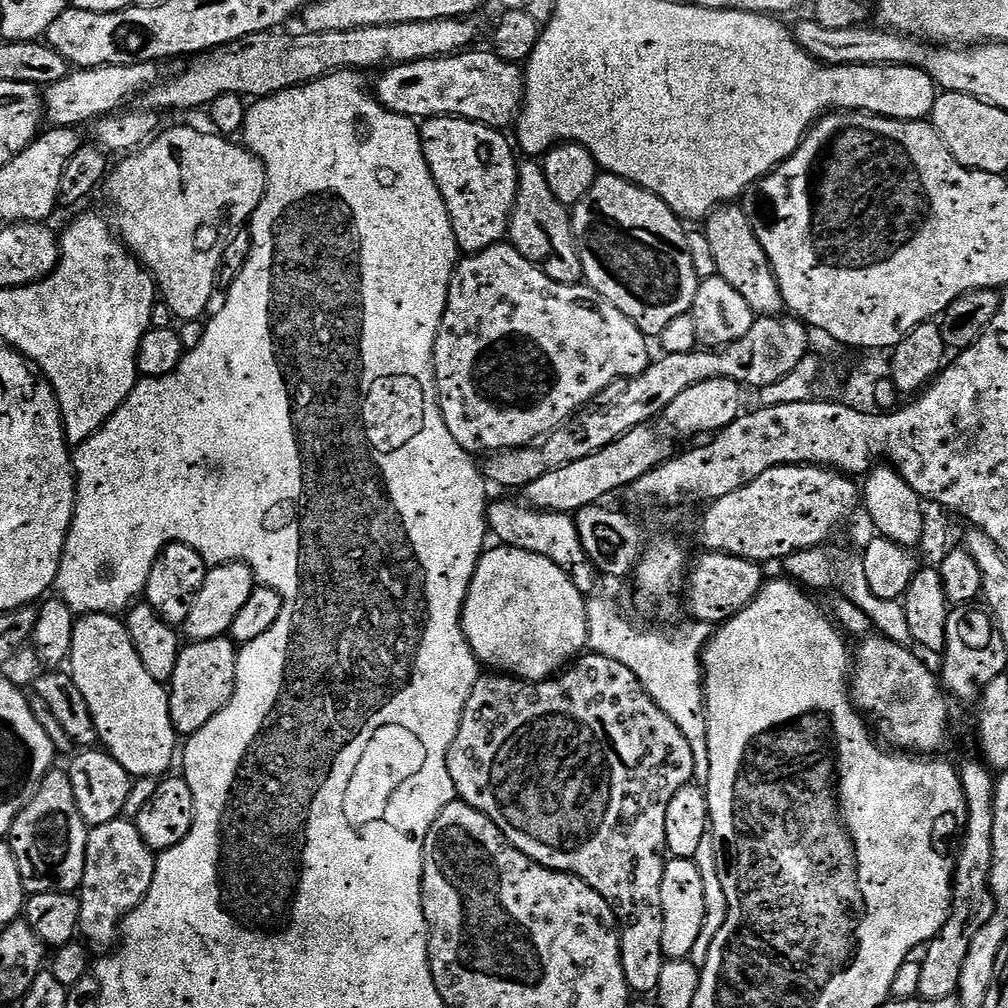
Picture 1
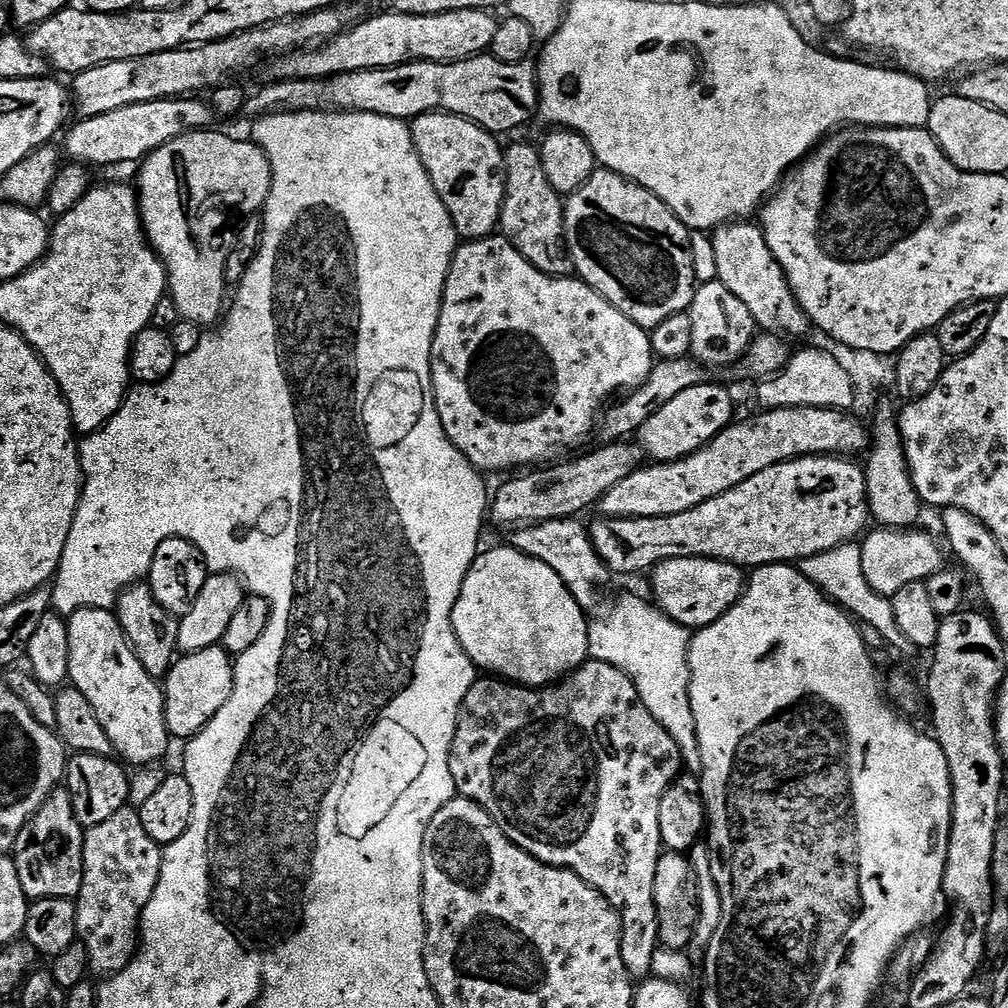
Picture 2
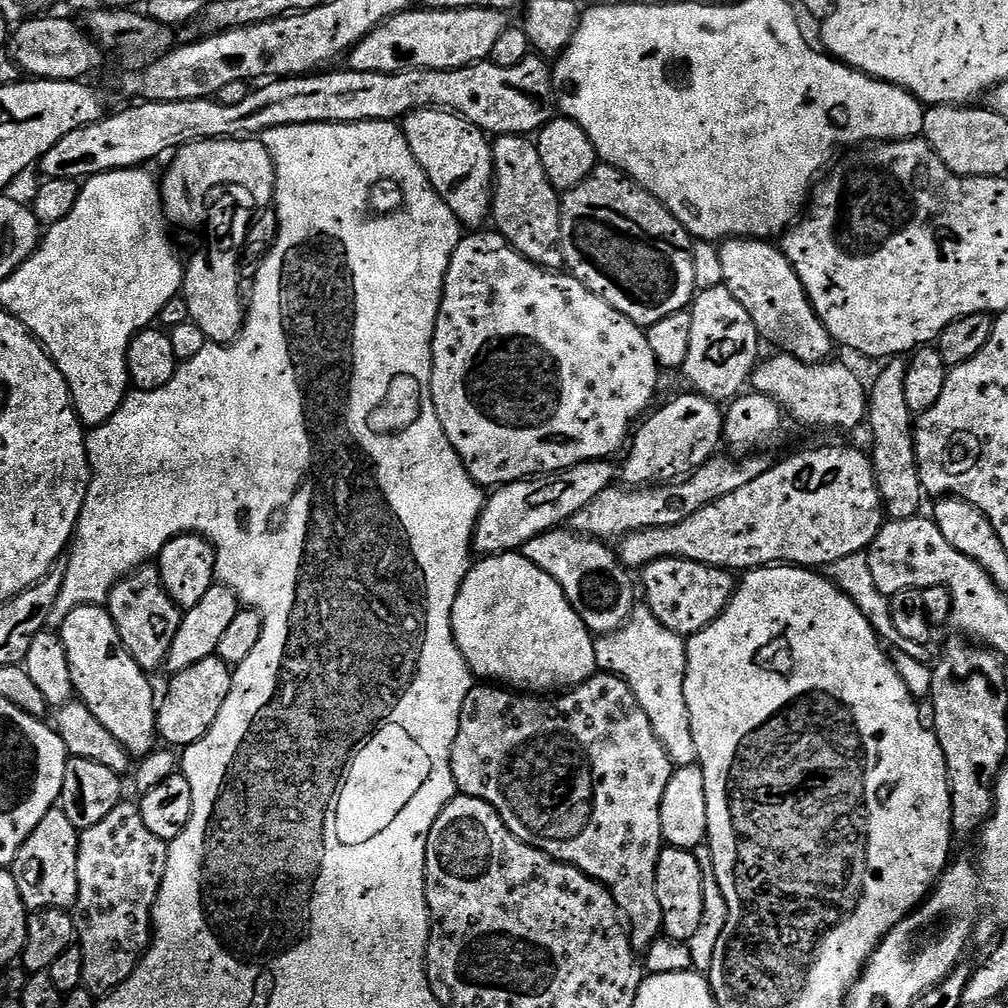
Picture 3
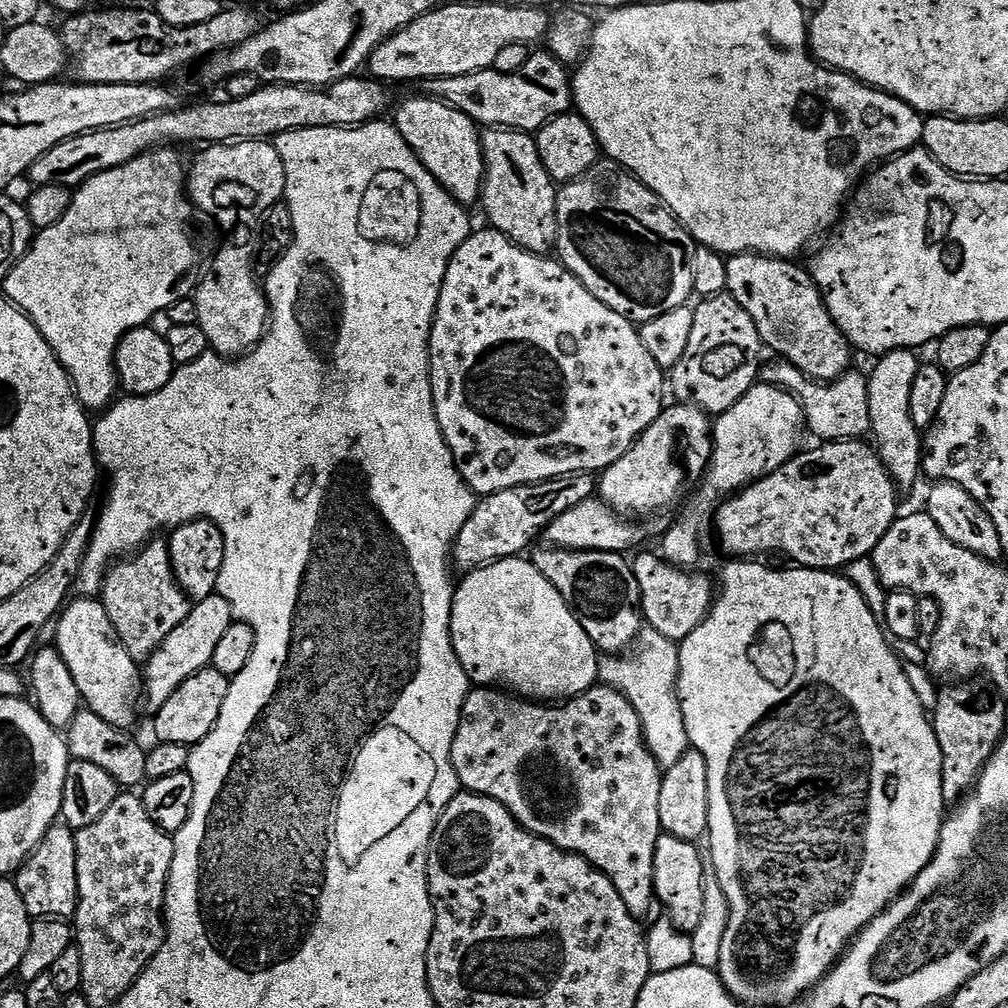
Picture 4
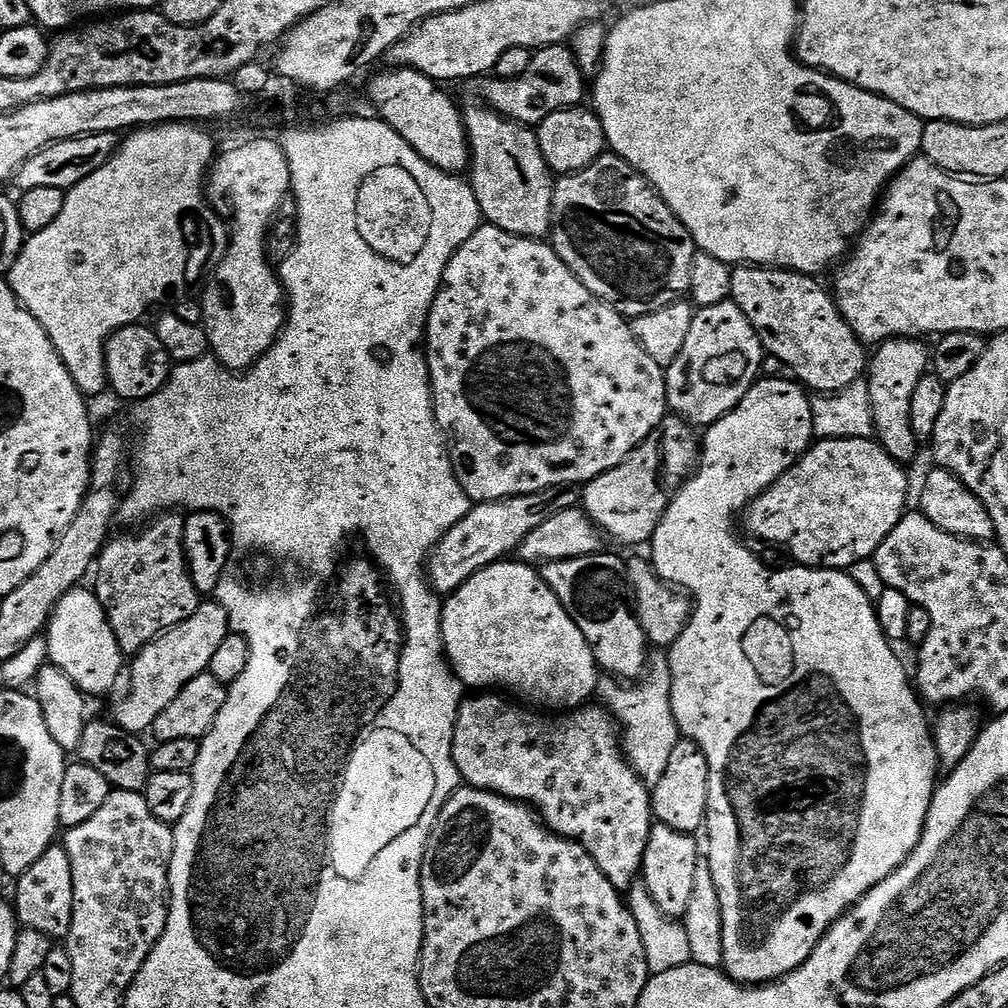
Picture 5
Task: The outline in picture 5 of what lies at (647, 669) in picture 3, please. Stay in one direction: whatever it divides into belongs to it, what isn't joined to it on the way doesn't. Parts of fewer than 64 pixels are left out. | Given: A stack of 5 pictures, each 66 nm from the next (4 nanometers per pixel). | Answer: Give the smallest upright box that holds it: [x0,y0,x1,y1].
[596,654,682,786]

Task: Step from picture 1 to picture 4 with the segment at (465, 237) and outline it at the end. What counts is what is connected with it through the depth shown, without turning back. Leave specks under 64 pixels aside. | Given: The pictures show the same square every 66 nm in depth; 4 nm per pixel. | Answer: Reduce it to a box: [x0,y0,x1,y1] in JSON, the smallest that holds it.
[394,94,484,206]

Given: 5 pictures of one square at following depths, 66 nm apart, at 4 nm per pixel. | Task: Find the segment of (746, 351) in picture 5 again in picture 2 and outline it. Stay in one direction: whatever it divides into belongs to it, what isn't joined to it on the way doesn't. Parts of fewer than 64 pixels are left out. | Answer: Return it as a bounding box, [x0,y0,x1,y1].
[687,279,758,370]

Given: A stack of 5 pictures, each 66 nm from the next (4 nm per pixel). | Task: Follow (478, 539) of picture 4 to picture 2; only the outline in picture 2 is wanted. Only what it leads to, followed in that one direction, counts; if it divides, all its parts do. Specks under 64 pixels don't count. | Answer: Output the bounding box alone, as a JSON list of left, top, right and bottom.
[490,442,642,530]

